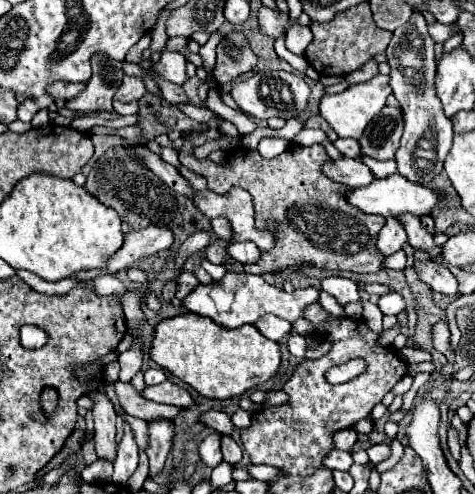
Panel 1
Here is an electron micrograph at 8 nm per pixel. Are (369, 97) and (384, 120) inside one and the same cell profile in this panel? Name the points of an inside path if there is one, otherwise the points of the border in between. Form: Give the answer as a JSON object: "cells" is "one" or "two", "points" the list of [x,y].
{"cells":"two","points":[[358,140],[363,136],[363,131],[371,122],[371,119],[374,119],[374,116],[386,106]]}

